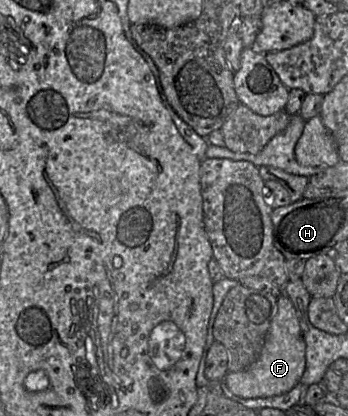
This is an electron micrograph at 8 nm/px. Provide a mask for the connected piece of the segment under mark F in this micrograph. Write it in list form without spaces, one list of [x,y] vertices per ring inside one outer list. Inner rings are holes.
[[[285,295],[277,297],[277,313],[266,334],[257,360],[246,370],[228,372],[222,383],[243,399],[268,398],[285,394],[299,384],[306,366],[306,345],[300,319],[292,301]]]

